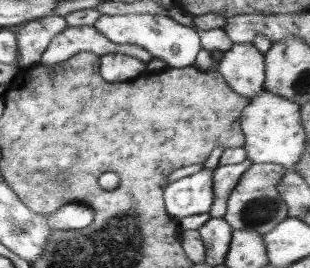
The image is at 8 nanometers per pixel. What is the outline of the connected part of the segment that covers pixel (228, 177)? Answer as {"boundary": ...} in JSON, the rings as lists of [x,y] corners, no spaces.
{"boundary":[[[247,159],[239,164],[226,164],[225,166],[217,165],[214,168],[214,193],[215,200],[209,214],[214,218],[222,218],[226,212],[226,202],[233,188],[238,184],[240,177],[252,162]]]}

